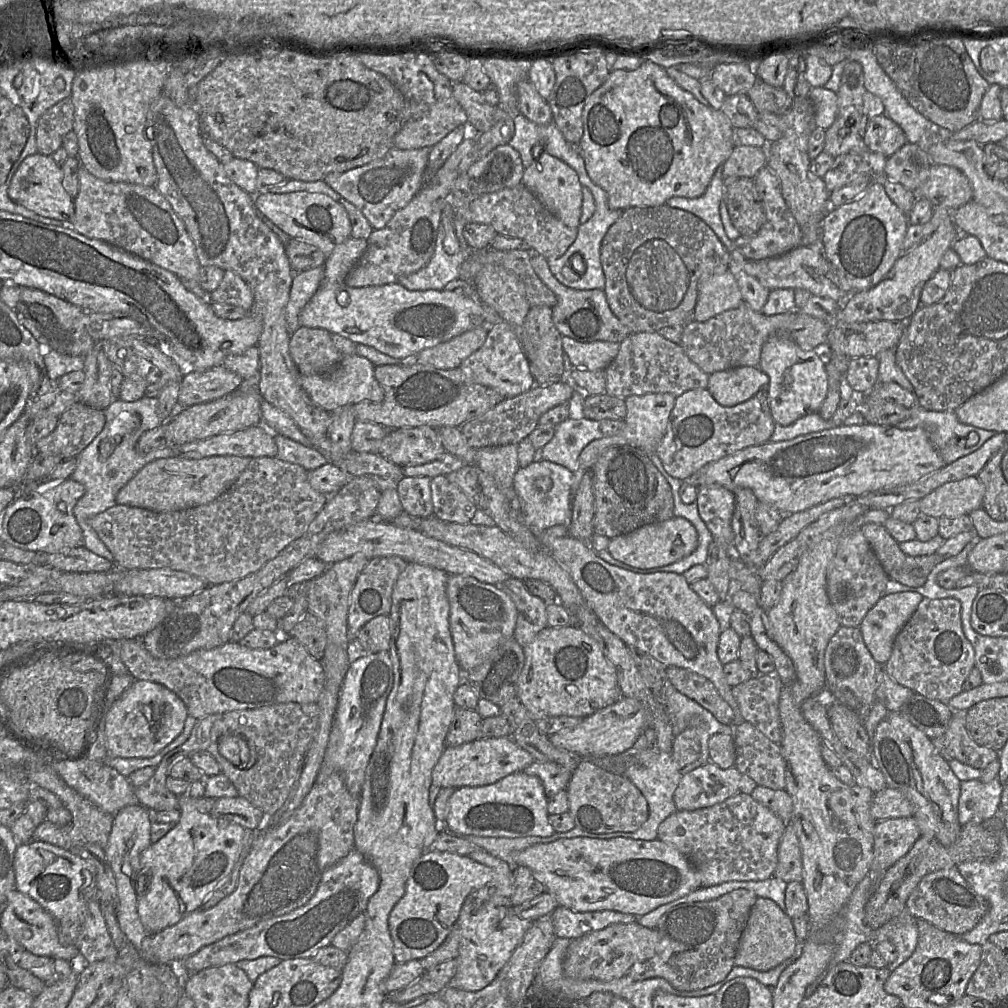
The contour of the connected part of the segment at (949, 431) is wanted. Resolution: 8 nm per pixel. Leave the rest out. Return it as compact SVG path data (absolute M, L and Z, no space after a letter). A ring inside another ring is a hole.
M917 403L907 409L909 410L908 417L902 422L898 423L897 427L900 429L913 429L916 427L923 428L927 433L930 442L939 452L946 465L974 452L990 437L997 434L995 431L977 428L975 426L960 422L955 414L955 411L931 411L921 407ZM970 432L976 432L979 439L976 444L968 446L967 437Z

